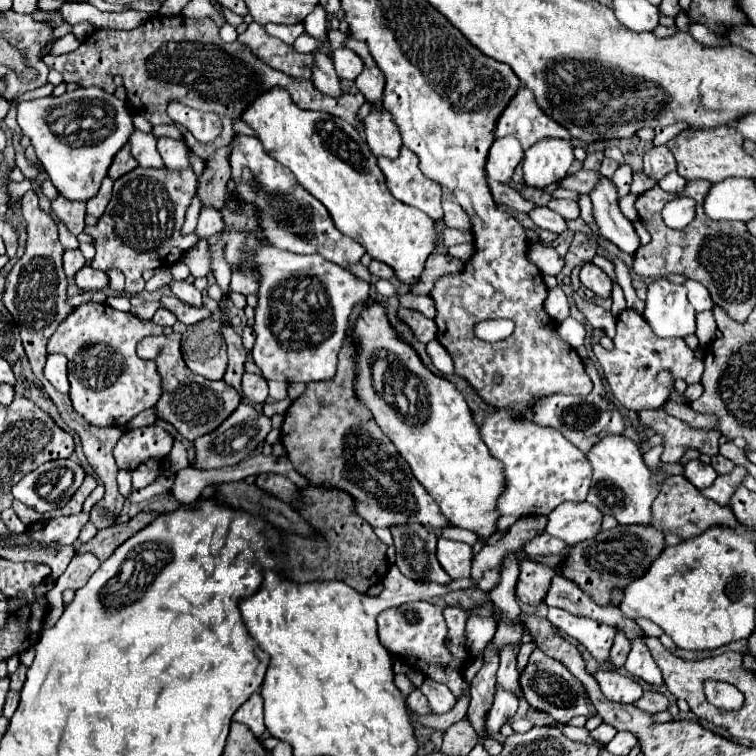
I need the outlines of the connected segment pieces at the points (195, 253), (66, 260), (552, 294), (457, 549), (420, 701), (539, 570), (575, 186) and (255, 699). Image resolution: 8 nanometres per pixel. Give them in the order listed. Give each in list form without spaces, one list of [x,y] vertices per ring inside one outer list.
[[[193,246],[191,250],[187,250],[187,254],[181,256],[181,262],[189,268],[191,276],[195,276],[195,278],[213,274],[209,246]]]
[[[65,250],[63,254],[63,268],[67,278],[75,278],[75,274],[85,266],[85,256],[81,254],[81,250]]]
[[[561,286],[549,290],[543,308],[553,320],[565,320],[569,316],[569,302],[567,302],[567,296]]]
[[[439,538],[437,542],[437,560],[451,578],[469,578],[471,576],[471,546],[465,542],[455,542]]]
[[[415,688],[409,696],[407,696],[407,706],[411,710],[415,710],[417,714],[431,714],[429,710],[429,704],[427,704],[427,698],[423,696],[423,692],[419,688]]]
[[[523,560],[521,562],[521,582],[517,582],[517,598],[525,604],[541,604],[549,592],[555,570],[541,562]]]
[[[579,170],[575,174],[567,174],[559,186],[561,188],[569,188],[569,190],[575,190],[575,192],[581,192],[581,194],[589,194],[589,190],[593,188],[593,182],[597,182],[601,174],[599,172],[589,172],[589,170]]]
[[[255,692],[245,704],[241,704],[239,710],[235,712],[233,720],[249,726],[255,736],[261,736],[263,730],[265,730],[265,724],[263,724],[263,698],[261,698],[261,694]]]

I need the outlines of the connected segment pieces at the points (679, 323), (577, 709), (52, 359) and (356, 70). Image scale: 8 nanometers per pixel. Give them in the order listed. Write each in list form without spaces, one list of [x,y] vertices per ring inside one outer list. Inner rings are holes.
[[[665,278],[655,280],[647,286],[643,318],[647,320],[647,324],[659,338],[685,338],[685,336],[695,334],[695,310],[687,300],[685,288],[679,284],[671,284]]]
[[[539,648],[531,654],[525,674],[521,674],[521,688],[523,688],[525,700],[529,702],[531,708],[549,712],[551,718],[557,722],[569,722],[573,716],[579,716],[579,714],[587,716],[587,718],[595,714],[581,682],[577,682],[577,678],[573,678],[573,674],[561,662],[545,656]]]
[[[49,354],[45,364],[45,378],[55,386],[59,392],[69,392],[67,380],[67,358],[63,354]]]
[[[341,48],[341,50],[335,50],[335,70],[341,78],[355,80],[363,72],[363,62],[353,50]]]

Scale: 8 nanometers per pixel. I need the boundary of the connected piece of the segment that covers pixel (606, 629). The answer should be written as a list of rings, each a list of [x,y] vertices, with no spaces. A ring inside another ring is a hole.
[[[549,608],[547,620],[553,626],[557,626],[557,630],[569,634],[579,644],[583,644],[591,652],[591,656],[597,658],[599,662],[605,662],[609,658],[609,650],[615,636],[613,626],[601,624],[601,622],[595,624],[589,618],[579,618],[559,608]]]

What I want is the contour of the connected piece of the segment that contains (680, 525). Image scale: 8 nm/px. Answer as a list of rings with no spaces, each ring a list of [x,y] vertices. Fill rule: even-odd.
[[[669,476],[663,480],[661,484],[661,492],[655,496],[653,506],[651,506],[651,514],[653,514],[653,524],[663,526],[665,532],[677,534],[683,540],[699,536],[705,532],[705,528],[715,526],[715,524],[733,524],[737,526],[735,514],[731,512],[729,506],[719,506],[717,502],[705,498],[685,476]]]

